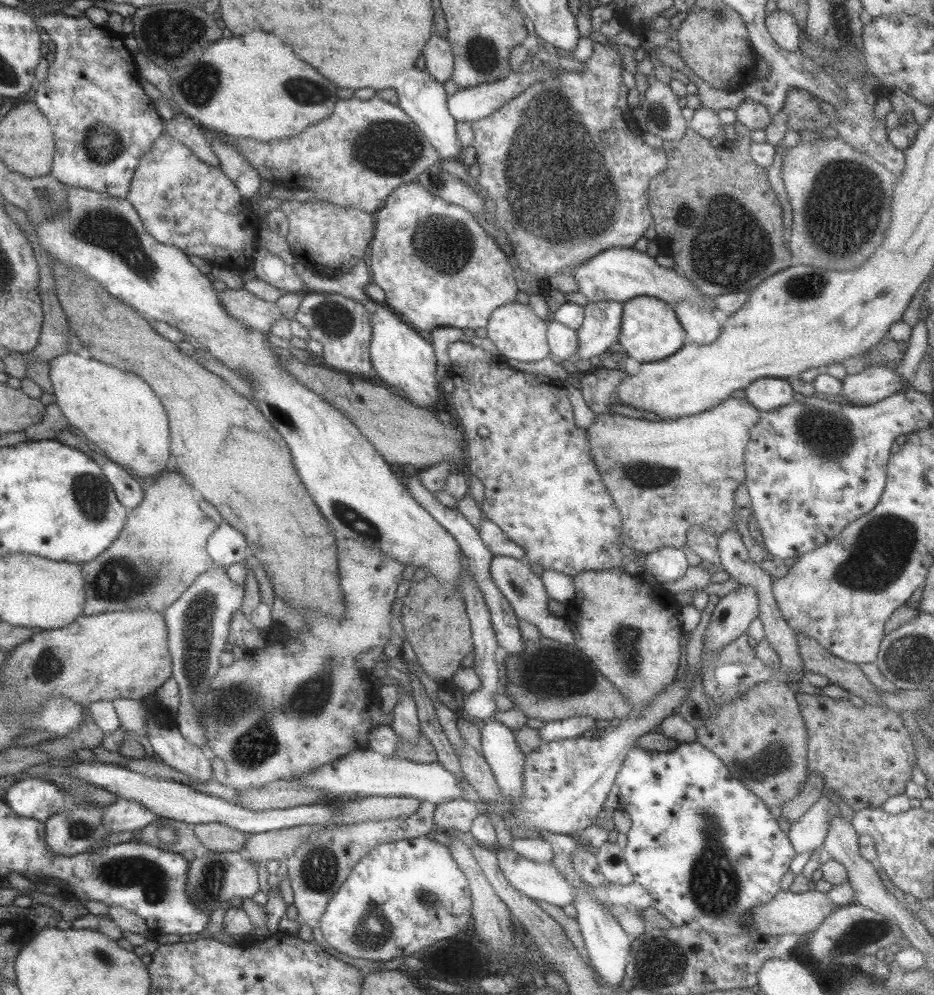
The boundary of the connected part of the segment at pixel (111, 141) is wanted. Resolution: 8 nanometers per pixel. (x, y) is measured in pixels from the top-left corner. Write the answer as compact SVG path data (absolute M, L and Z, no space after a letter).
M61 12L42 15L37 18L36 25L45 29L55 45L55 57L48 64L45 79L42 83L36 82L33 87L33 102L49 121L54 136L50 174L64 185L126 198L130 180L140 158L159 138L163 126L166 125L155 111L155 102L143 93L137 83L138 73L133 54L125 48L115 32L107 26L93 25L83 14L77 18L65 16Z

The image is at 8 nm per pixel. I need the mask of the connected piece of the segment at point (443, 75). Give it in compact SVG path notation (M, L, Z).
M432 35L422 50L425 68L437 82L445 82L452 75L453 57L446 39Z

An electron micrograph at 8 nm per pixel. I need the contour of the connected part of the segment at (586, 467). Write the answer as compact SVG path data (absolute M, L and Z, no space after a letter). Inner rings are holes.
M468 340L450 343L446 349L451 363L447 376L453 381L453 391L447 394L446 397L447 400L451 401L451 408L457 412L459 424L463 426L463 432L465 432L466 449L468 450L467 468L483 484L484 499L482 502L477 502L483 518L496 524L511 542L514 542L524 550L524 561L530 565L539 564L543 570L554 570L573 577L585 570L621 568L621 560L624 557L619 549L623 544L620 537L621 516L619 516L613 497L609 494L599 471L596 469L594 460L591 458L586 430L577 427L573 421L571 404L565 392L563 392L563 381L553 380L542 374L529 374L529 372L512 370L507 366L507 359L504 356L485 351L483 348L469 343ZM479 426L485 426L489 430L487 437L482 438L477 435Z

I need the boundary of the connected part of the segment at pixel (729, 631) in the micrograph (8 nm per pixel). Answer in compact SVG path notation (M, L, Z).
M737 585L732 591L720 597L705 630L706 649L716 653L722 646L735 640L739 634L745 633L749 623L758 615L758 606L756 590L749 585Z

